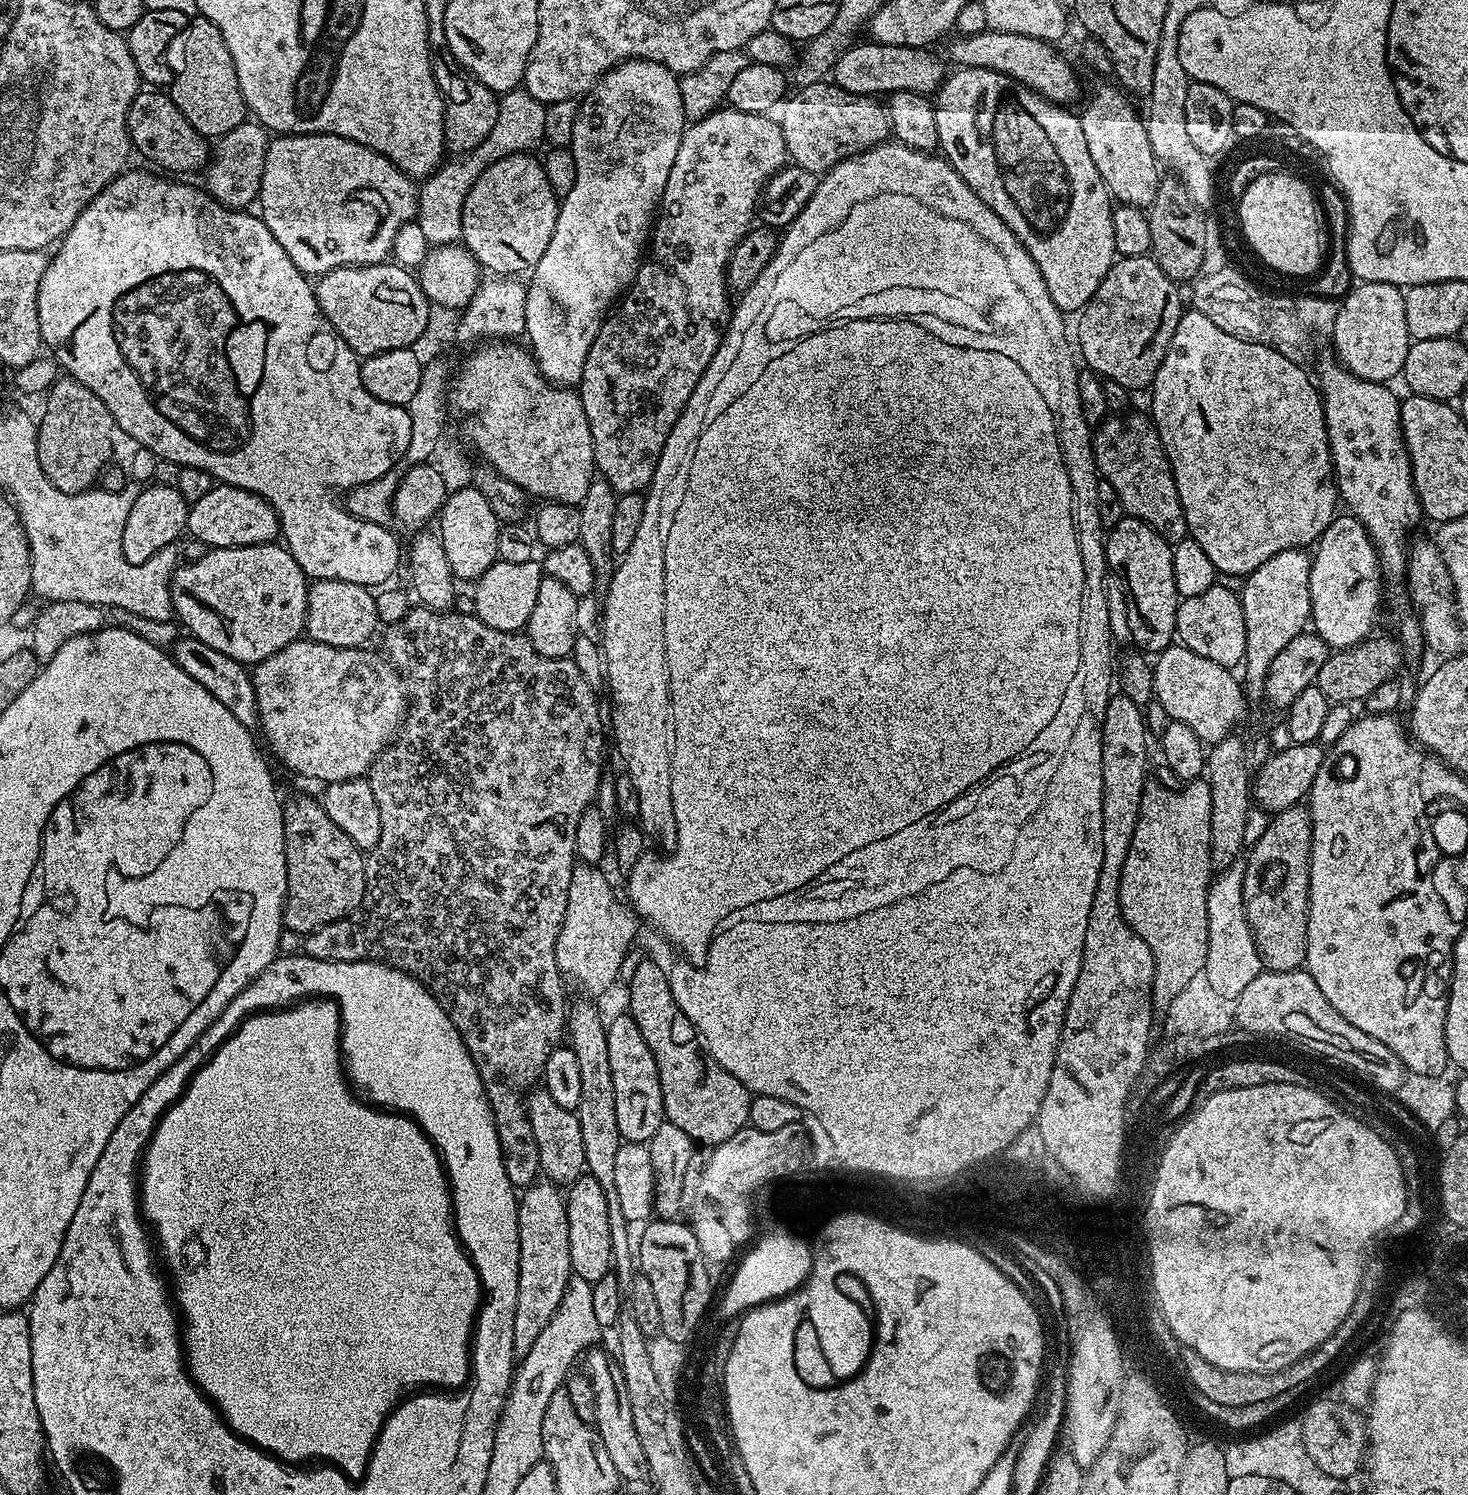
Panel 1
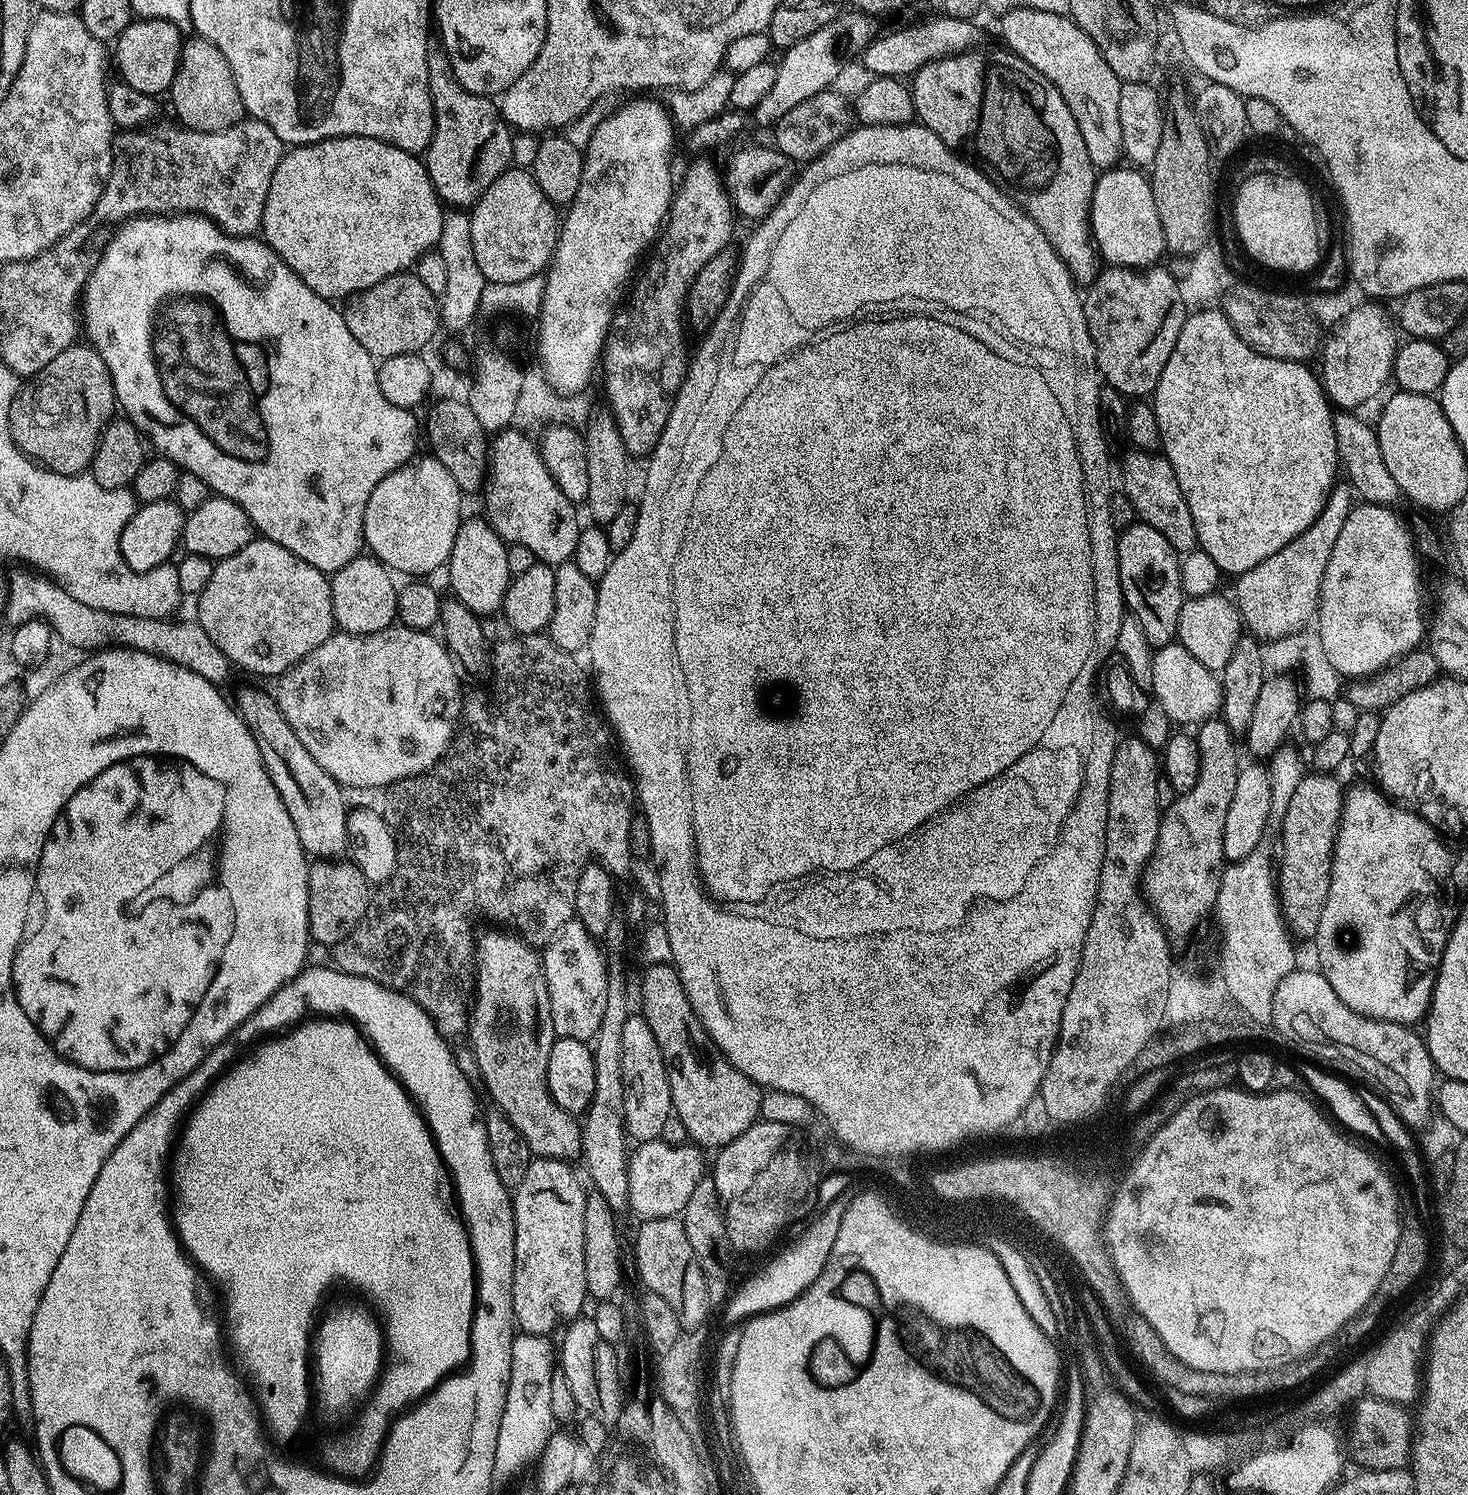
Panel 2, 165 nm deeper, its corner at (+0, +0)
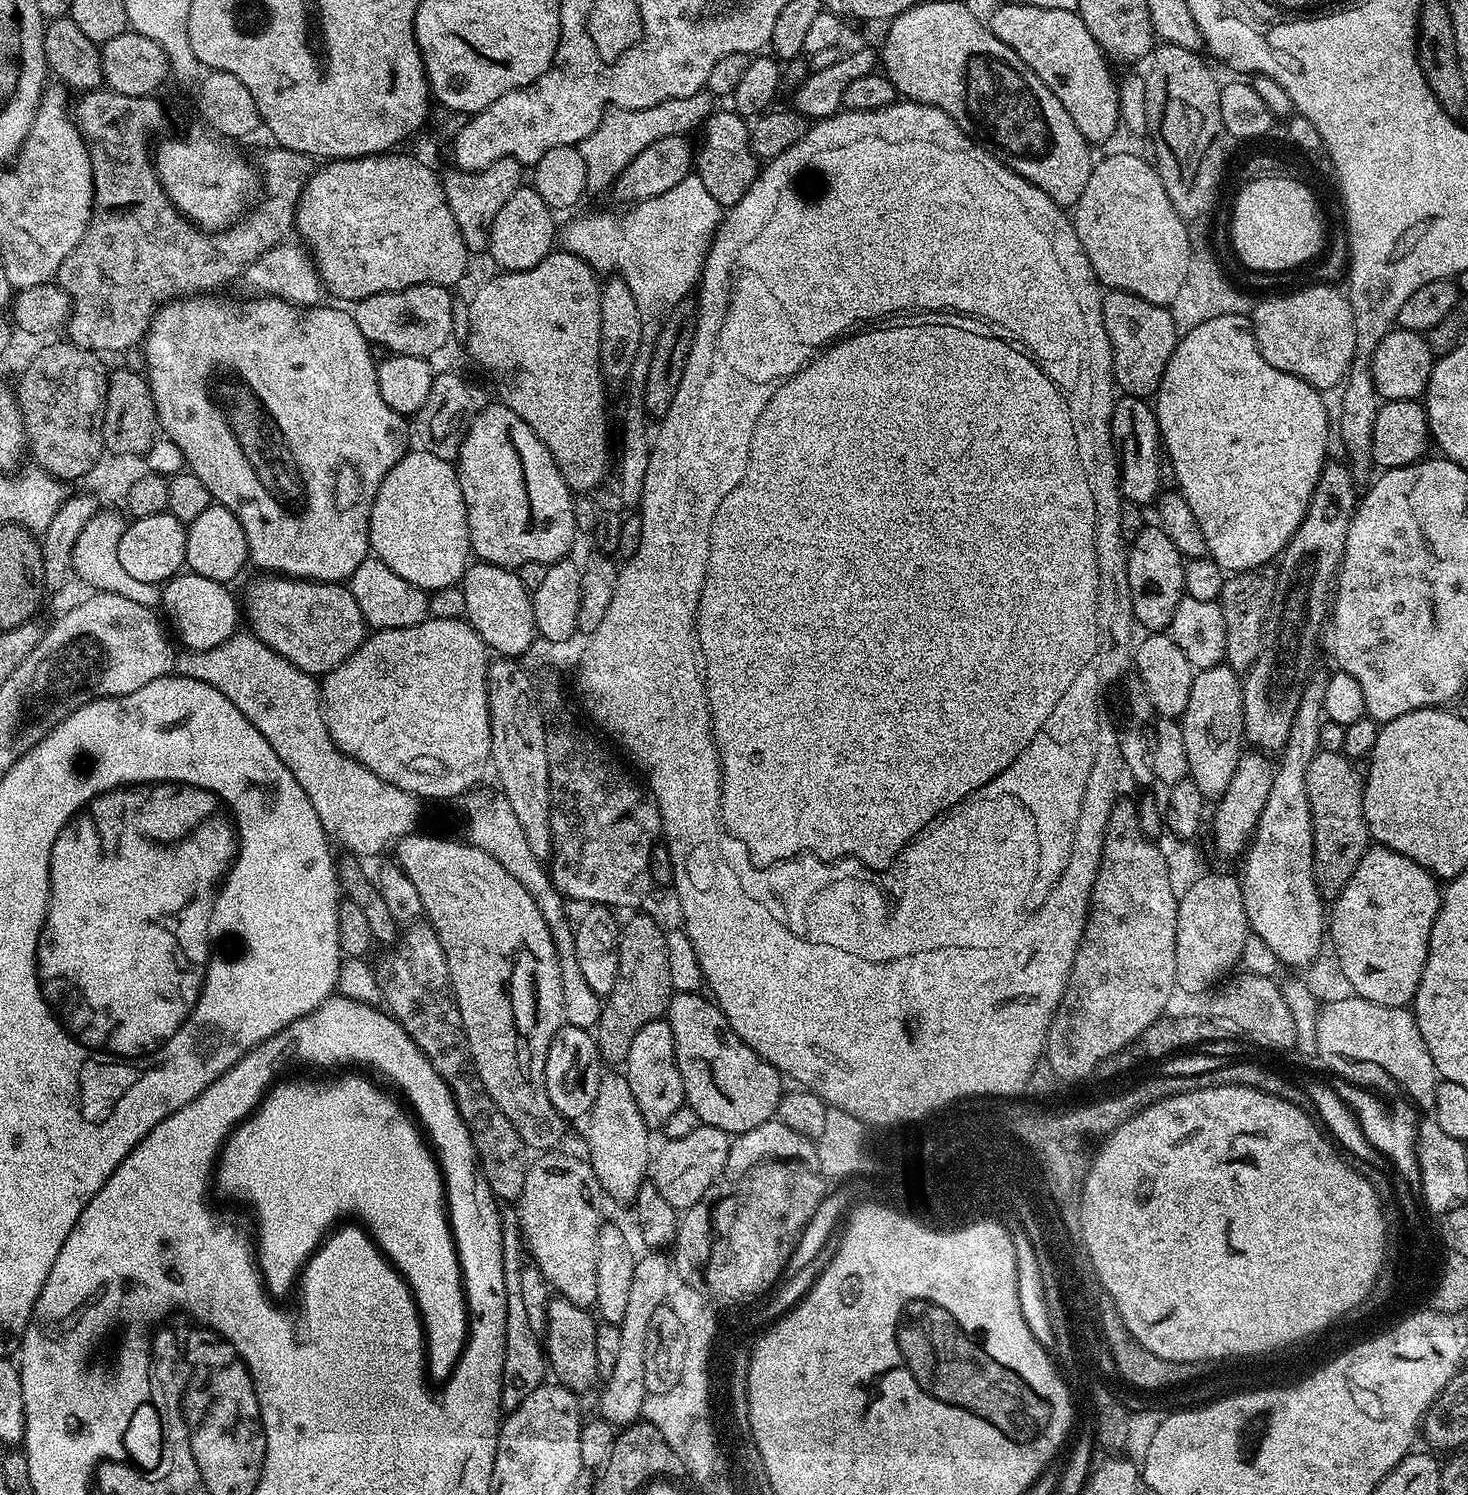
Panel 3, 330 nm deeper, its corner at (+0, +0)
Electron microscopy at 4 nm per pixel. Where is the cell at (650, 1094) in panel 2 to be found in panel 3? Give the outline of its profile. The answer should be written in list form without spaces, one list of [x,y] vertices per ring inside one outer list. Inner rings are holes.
[[[657,1018],[646,1022],[638,1030],[638,1034],[635,1034],[626,1059],[626,1075],[630,1082],[630,1090],[634,1094],[634,1102],[638,1102],[638,1110],[649,1129],[663,1129],[666,1118],[670,1118],[674,1110],[685,1104],[682,1078],[678,1074],[674,1058],[674,1034],[670,1034],[667,1019]]]

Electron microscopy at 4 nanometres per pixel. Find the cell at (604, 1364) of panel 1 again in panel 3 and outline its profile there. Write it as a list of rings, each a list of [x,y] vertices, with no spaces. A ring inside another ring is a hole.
[[[552,1298],[548,1302],[548,1324],[542,1335],[542,1347],[547,1363],[557,1381],[577,1394],[583,1394],[595,1380],[598,1380],[594,1358],[594,1334],[597,1321],[587,1308],[579,1308],[563,1298]]]

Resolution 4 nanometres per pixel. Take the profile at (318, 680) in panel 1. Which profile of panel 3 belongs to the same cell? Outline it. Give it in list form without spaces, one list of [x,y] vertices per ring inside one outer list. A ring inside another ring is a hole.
[[[429,618],[418,626],[409,628],[381,628],[373,631],[364,639],[362,646],[354,650],[346,662],[342,662],[332,672],[327,673],[322,680],[322,703],[324,706],[324,721],[330,730],[330,738],[334,738],[336,745],[358,762],[366,766],[380,780],[390,782],[407,792],[413,792],[431,801],[442,801],[445,798],[458,796],[460,792],[477,787],[481,783],[478,776],[481,765],[488,750],[488,735],[490,734],[490,718],[488,717],[488,666],[490,663],[490,649],[482,642],[482,638],[472,629],[467,619],[437,620]]]

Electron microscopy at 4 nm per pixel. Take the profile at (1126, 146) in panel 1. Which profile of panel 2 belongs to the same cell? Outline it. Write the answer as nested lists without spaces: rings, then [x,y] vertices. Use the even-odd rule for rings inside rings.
[[[1015,8],[1000,17],[999,39],[1004,39],[1007,51],[1022,62],[1034,66],[1062,94],[1078,130],[1082,130],[1082,142],[1086,142],[1086,154],[1098,170],[1117,167],[1121,163],[1120,151],[1126,148],[1126,120],[1120,117],[1120,88],[1122,82],[1110,70],[1102,50],[1094,46],[1090,34],[1086,34],[1072,17],[1033,8]]]

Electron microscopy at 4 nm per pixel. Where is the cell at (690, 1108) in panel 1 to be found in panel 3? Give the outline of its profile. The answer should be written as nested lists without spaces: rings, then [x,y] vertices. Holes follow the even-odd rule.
[[[676,992],[668,1003],[666,1013],[670,1034],[674,1034],[674,1058],[682,1078],[684,1103],[692,1107],[694,1114],[698,1114],[701,1124],[709,1124],[729,1134],[754,1130],[754,1126],[762,1126],[775,1117],[782,1095],[782,1073],[754,1050],[750,1050],[750,1046],[746,1046],[746,1042],[742,1042],[734,1030],[728,1027],[722,1010],[707,995],[702,995],[696,992]]]

